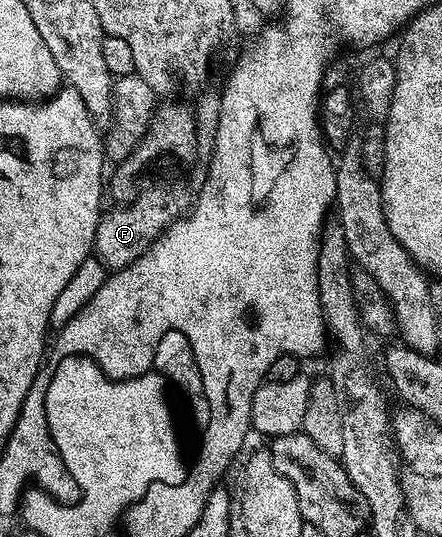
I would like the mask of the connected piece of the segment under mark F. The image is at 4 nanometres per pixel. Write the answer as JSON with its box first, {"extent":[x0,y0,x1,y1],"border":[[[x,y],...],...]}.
{"extent":[93,169,207,271],"border":[[[192,169],[193,172],[188,178],[179,178],[176,182],[163,182],[160,186],[149,187],[148,190],[147,187],[140,189],[132,202],[116,205],[111,208],[115,210],[108,209],[100,217],[93,250],[108,271],[123,270],[136,262],[158,238],[163,237],[163,233],[178,218],[187,213],[189,203],[198,195],[199,189],[207,179],[206,169],[197,169]]]}

